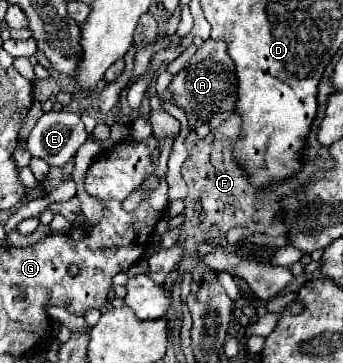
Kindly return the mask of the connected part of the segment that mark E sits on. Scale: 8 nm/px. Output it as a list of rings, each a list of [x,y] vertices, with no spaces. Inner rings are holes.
[[[45,112],[27,138],[31,156],[45,160],[49,166],[65,166],[75,152],[87,142],[89,134],[79,118],[71,112]]]

